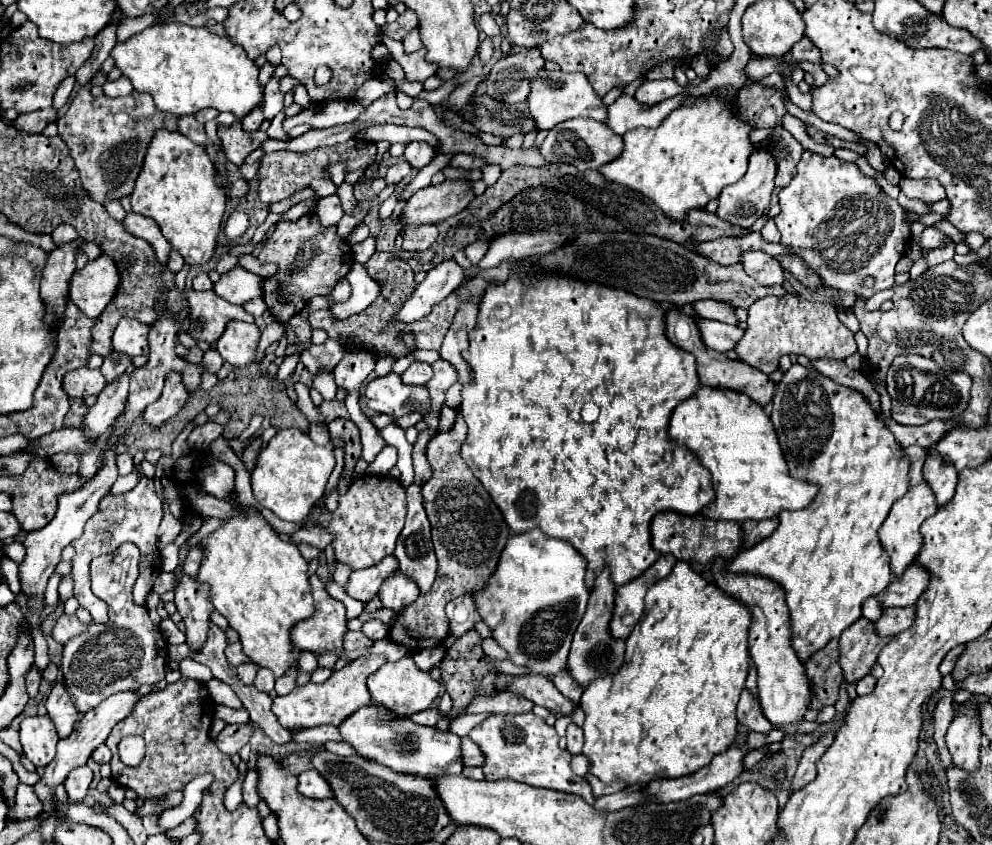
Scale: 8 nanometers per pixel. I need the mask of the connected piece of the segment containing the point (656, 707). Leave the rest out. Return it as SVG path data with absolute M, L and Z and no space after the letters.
M677 561L675 567L671 569L671 573L663 579L659 579L649 593L645 595L645 611L641 621L635 625L635 629L631 631L631 635L627 637L625 645L625 661L623 667L613 673L613 675L605 675L601 679L595 679L589 683L589 687L585 689L585 693L581 695L581 709L585 711L585 723L583 723L583 733L585 733L585 745L583 745L583 755L593 763L591 773L597 775L603 783L613 783L613 781L629 781L629 785L633 783L649 783L655 777L683 777L689 773L695 773L697 769L709 765L709 761L725 751L735 735L737 735L737 719L735 719L735 707L739 701L739 695L745 687L745 679L747 679L747 671L749 671L749 643L747 643L747 635L749 635L749 625L751 625L751 611L735 597L729 597L725 591L721 591L715 583L707 581L703 575L695 573L691 569L689 563L685 561Z

